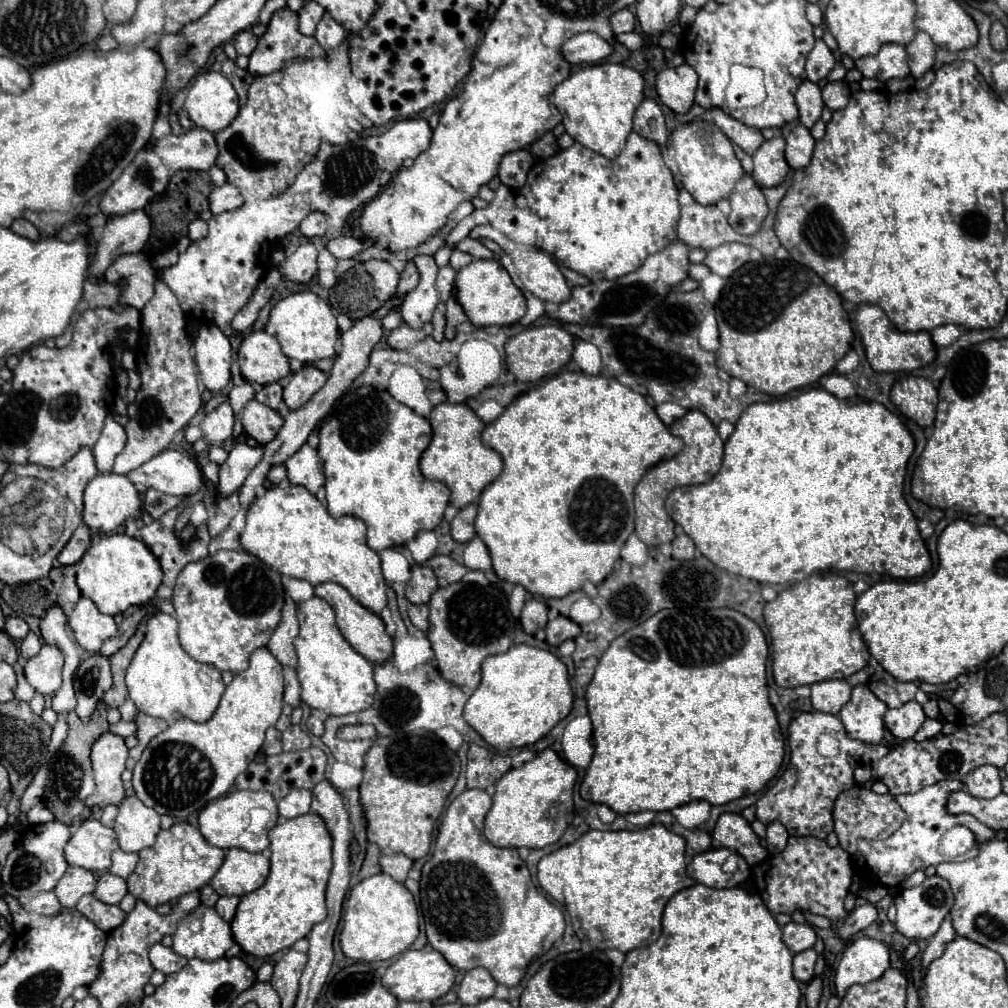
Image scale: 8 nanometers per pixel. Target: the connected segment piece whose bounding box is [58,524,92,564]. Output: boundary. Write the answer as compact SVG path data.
M82 524L70 538L70 542L64 546L64 550L60 552L58 556L58 562L60 564L76 564L84 552L90 548L92 544L92 534L90 534L90 528L86 524Z

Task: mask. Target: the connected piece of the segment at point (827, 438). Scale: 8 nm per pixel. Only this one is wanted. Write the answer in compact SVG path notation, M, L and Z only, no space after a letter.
M810 388L796 396L788 396L782 400L750 404L738 418L734 434L726 440L724 462L722 462L720 472L706 484L674 488L674 492L670 492L666 498L666 512L672 518L672 504L674 504L674 522L678 526L682 526L682 530L694 540L696 548L714 566L718 566L730 574L740 574L748 580L766 582L766 584L786 584L786 582L804 580L812 572L825 570L837 570L839 573L846 570L860 574L877 573L881 576L902 580L920 578L932 568L932 560L924 546L924 540L920 538L918 520L912 514L903 494L906 464L908 464L908 458L912 456L912 452L914 452L912 434L900 422L900 418L896 414L892 414L886 406L882 406L878 402L862 400L858 396L840 400L822 388Z

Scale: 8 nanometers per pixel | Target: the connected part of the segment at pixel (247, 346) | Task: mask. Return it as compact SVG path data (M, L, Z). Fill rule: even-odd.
M258 330L244 338L238 348L238 364L244 380L252 384L270 384L290 374L288 358L282 354L278 340L272 334Z

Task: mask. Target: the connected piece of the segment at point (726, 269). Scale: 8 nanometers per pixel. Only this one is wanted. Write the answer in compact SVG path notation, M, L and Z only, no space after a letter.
M722 244L714 250L708 252L704 264L718 276L728 278L730 274L734 274L740 266L744 266L750 260L750 252L752 248L746 244Z

